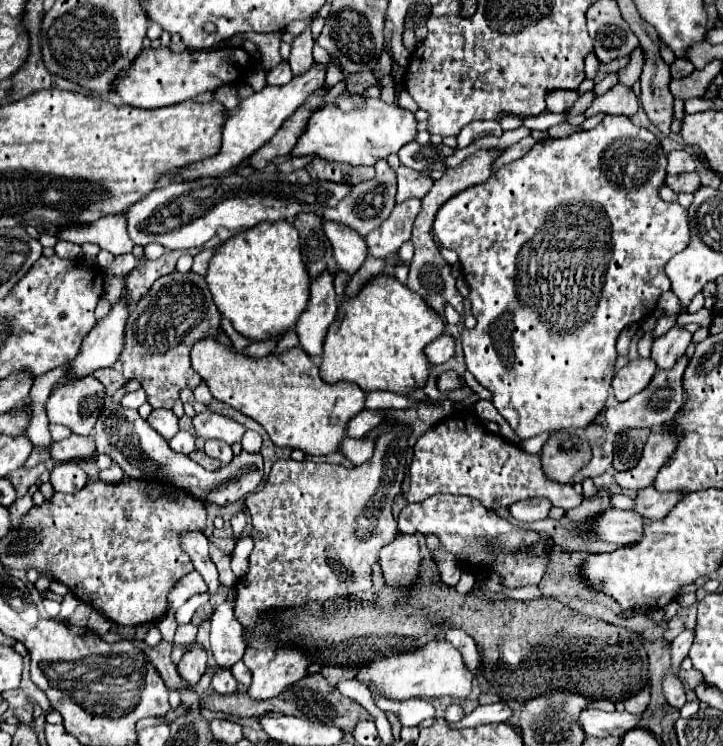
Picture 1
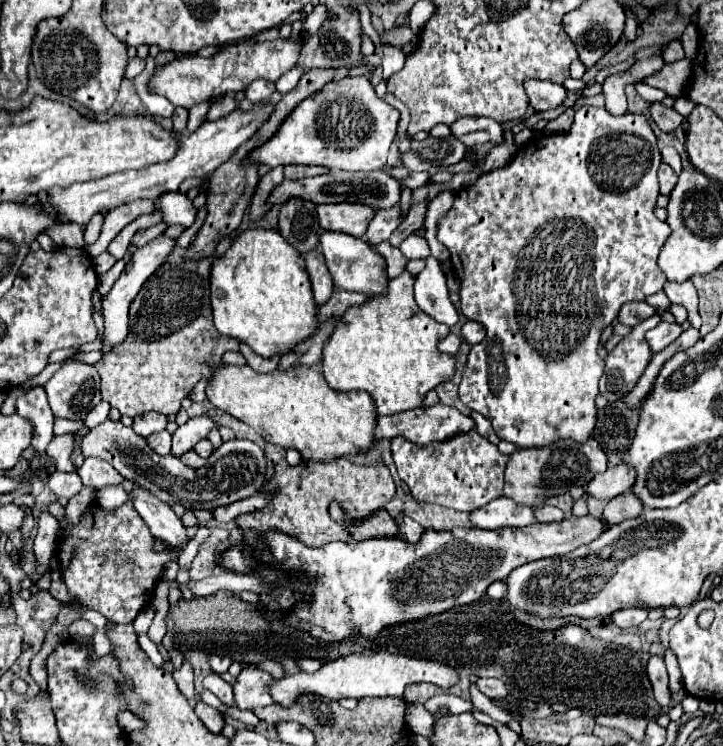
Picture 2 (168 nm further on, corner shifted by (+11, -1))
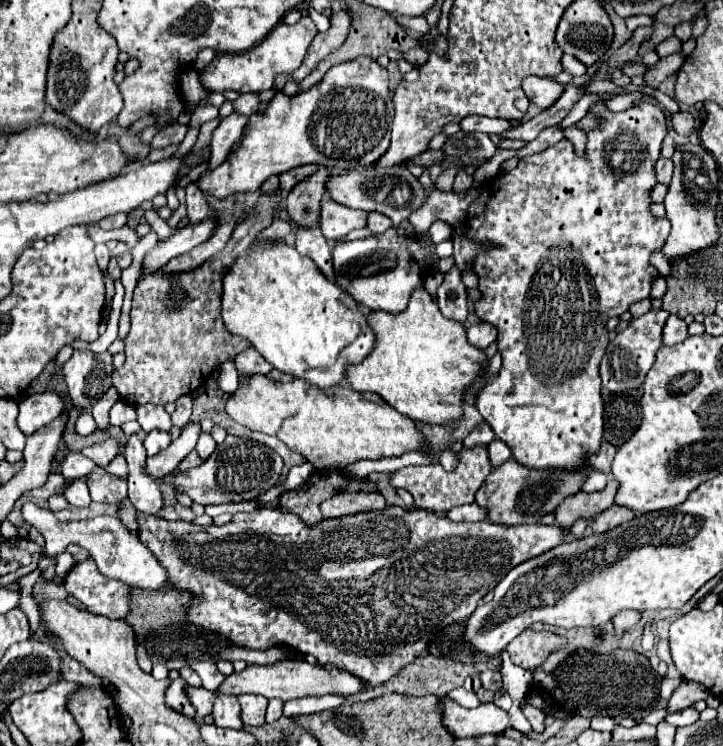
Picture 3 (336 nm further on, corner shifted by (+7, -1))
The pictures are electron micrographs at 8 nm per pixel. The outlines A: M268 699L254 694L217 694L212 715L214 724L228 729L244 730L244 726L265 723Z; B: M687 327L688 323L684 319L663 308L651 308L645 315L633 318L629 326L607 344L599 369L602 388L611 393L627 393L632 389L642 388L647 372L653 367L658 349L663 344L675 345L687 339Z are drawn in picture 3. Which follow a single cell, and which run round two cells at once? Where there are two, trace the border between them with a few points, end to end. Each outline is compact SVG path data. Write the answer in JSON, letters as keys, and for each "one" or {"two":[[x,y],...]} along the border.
{"A":{"two":[[236,696],[240,708],[240,718],[244,725]]},"B":{"two":[[670,314],[661,331],[661,340],[664,343]]}}

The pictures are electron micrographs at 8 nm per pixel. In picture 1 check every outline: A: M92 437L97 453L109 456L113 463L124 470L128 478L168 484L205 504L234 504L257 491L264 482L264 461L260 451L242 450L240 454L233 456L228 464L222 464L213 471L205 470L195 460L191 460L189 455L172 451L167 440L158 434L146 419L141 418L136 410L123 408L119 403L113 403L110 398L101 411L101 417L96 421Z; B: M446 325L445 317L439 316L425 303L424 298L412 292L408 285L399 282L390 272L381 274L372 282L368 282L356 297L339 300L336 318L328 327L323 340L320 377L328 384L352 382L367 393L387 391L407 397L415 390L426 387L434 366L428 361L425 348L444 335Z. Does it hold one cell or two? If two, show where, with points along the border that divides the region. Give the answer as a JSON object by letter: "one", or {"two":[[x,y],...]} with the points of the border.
{"A":"one","B":"one"}

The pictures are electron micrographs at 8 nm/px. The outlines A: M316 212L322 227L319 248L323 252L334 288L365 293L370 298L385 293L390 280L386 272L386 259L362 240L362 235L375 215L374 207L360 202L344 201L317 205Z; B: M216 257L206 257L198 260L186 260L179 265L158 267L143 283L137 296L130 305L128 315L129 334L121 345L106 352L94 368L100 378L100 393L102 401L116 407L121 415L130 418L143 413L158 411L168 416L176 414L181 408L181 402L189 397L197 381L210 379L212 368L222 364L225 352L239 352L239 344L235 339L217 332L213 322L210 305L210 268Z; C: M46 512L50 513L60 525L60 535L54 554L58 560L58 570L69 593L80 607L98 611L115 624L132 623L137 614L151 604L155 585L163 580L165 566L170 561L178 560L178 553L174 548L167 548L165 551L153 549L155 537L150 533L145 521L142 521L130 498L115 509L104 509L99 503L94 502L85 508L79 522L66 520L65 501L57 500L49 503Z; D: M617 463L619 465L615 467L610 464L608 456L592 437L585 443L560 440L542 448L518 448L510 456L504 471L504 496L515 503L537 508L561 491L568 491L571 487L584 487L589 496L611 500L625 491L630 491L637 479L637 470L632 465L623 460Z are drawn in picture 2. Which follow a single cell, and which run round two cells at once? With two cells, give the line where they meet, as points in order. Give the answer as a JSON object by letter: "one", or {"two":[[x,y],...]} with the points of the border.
{"A":{"two":[[322,230],[340,231],[361,238]]},"B":"one","C":"one","D":{"two":[[610,464],[606,469],[599,472],[586,487]]}}

